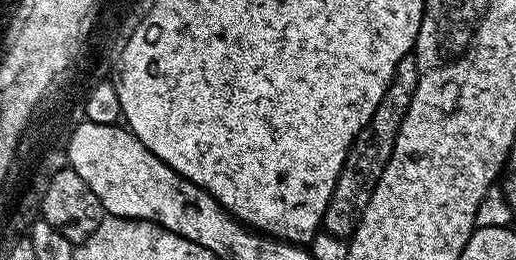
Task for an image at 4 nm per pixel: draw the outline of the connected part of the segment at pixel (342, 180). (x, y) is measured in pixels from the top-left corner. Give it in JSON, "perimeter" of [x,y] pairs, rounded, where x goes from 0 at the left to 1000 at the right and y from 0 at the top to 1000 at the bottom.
{"perimeter":[[[800,204],[785,208],[767,246],[767,277],[744,354],[736,369],[736,400],[729,400],[729,431],[705,477],[705,492],[690,523],[671,592],[667,631],[659,646],[659,677],[651,692],[651,723],[643,723],[643,754],[636,769],[636,800],[624,835],[622,881],[630,896],[671,923],[686,896],[694,869],[694,842],[702,835],[702,808],[713,800],[717,742],[736,692],[752,615],[760,600],[760,569],[767,554],[767,523],[775,508],[775,477],[791,431],[791,400],[798,400],[798,369],[806,354],[810,319],[810,238]]]}

